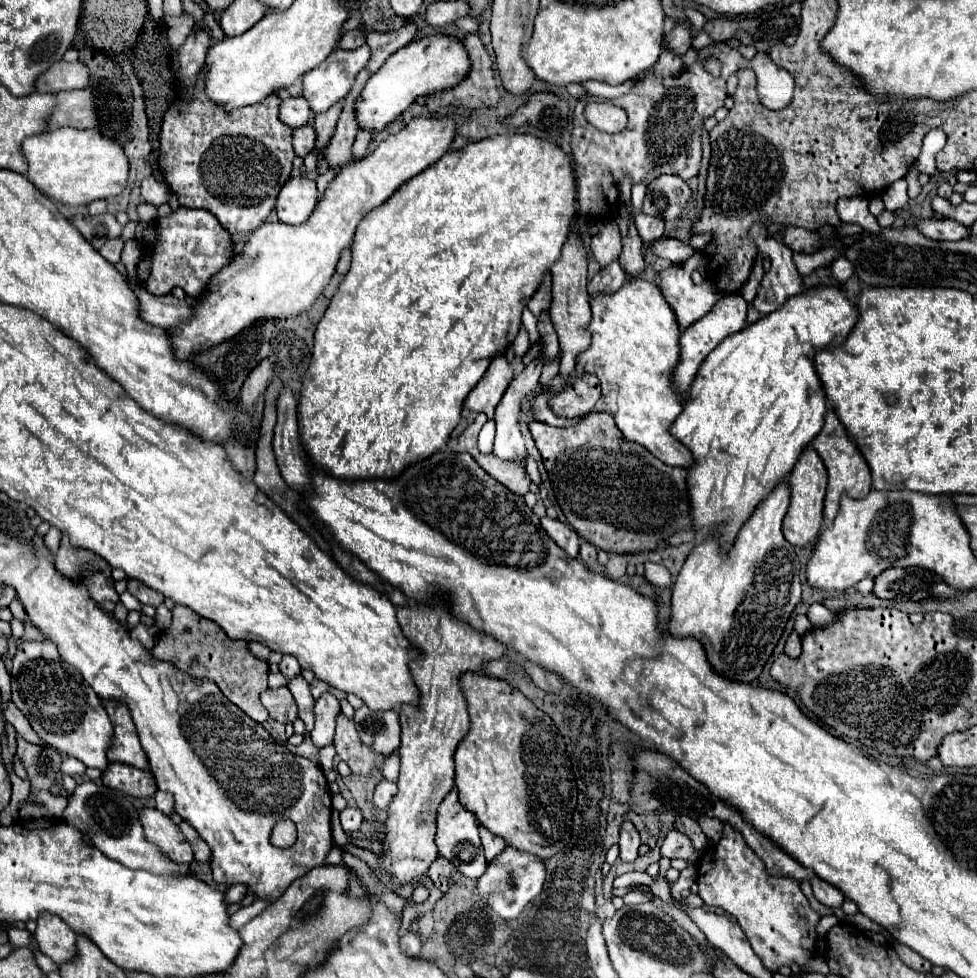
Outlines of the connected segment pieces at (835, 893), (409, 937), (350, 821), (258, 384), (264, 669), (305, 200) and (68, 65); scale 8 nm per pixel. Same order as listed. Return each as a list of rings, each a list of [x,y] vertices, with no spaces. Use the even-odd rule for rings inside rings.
[[[812,878],[810,884],[812,884],[814,896],[816,896],[816,900],[818,900],[820,904],[824,904],[824,906],[828,906],[828,908],[840,908],[840,906],[842,906],[844,894],[842,894],[838,888],[834,888],[832,884],[828,884],[828,882],[820,880],[820,878]]]
[[[408,930],[400,936],[400,948],[404,952],[408,952],[410,956],[420,956],[420,948],[422,948],[422,940],[420,934],[414,930]]]
[[[348,806],[342,814],[340,814],[340,822],[342,822],[342,828],[348,832],[348,834],[354,834],[360,830],[362,826],[362,812],[356,808],[356,806]]]
[[[262,360],[246,378],[242,392],[240,392],[240,404],[254,416],[256,426],[258,420],[262,420],[262,410],[264,410],[264,398],[266,398],[266,388],[270,386],[274,378],[272,364],[268,360]]]
[[[174,606],[172,610],[172,626],[160,636],[152,656],[158,660],[172,662],[182,672],[194,678],[210,678],[218,684],[222,694],[236,704],[242,712],[246,712],[256,722],[266,722],[268,712],[260,704],[260,692],[268,688],[268,662],[256,658],[246,640],[232,640],[226,632],[212,620],[198,616],[188,606]]]
[[[294,176],[278,194],[276,212],[284,224],[302,224],[310,218],[318,204],[316,182],[306,176]]]
[[[54,62],[36,80],[36,92],[58,94],[62,90],[80,90],[88,86],[88,68],[80,62]]]

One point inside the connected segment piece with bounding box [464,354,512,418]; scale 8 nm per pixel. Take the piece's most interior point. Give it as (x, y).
(488, 392)

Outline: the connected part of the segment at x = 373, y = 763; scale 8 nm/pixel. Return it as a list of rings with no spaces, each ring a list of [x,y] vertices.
[[[342,712],[336,718],[334,746],[340,760],[346,762],[350,770],[358,776],[368,776],[384,764],[384,756],[362,744],[354,720],[346,718]]]

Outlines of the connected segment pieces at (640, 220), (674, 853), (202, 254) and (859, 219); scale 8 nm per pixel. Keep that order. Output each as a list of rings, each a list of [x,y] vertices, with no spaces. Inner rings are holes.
[[[640,212],[634,216],[634,222],[636,222],[636,230],[638,230],[644,246],[652,244],[654,240],[660,240],[660,236],[664,234],[664,222],[660,222],[660,218],[656,218],[656,216],[648,216],[648,214]]]
[[[668,830],[662,846],[660,846],[660,852],[664,858],[684,858],[684,860],[690,860],[692,864],[696,864],[698,860],[698,854],[694,852],[692,844],[690,844],[690,838],[684,836],[682,832],[678,830]]]
[[[180,206],[170,216],[158,218],[154,224],[158,240],[150,244],[152,272],[144,282],[154,296],[166,296],[174,286],[180,286],[190,298],[198,300],[208,288],[208,282],[234,260],[234,242],[230,232],[218,222],[212,212]]]
[[[854,196],[854,198],[840,198],[838,200],[838,216],[844,222],[852,222],[862,226],[864,230],[872,232],[872,234],[880,234],[880,226],[876,222],[876,218],[868,212],[868,200],[862,196]]]

